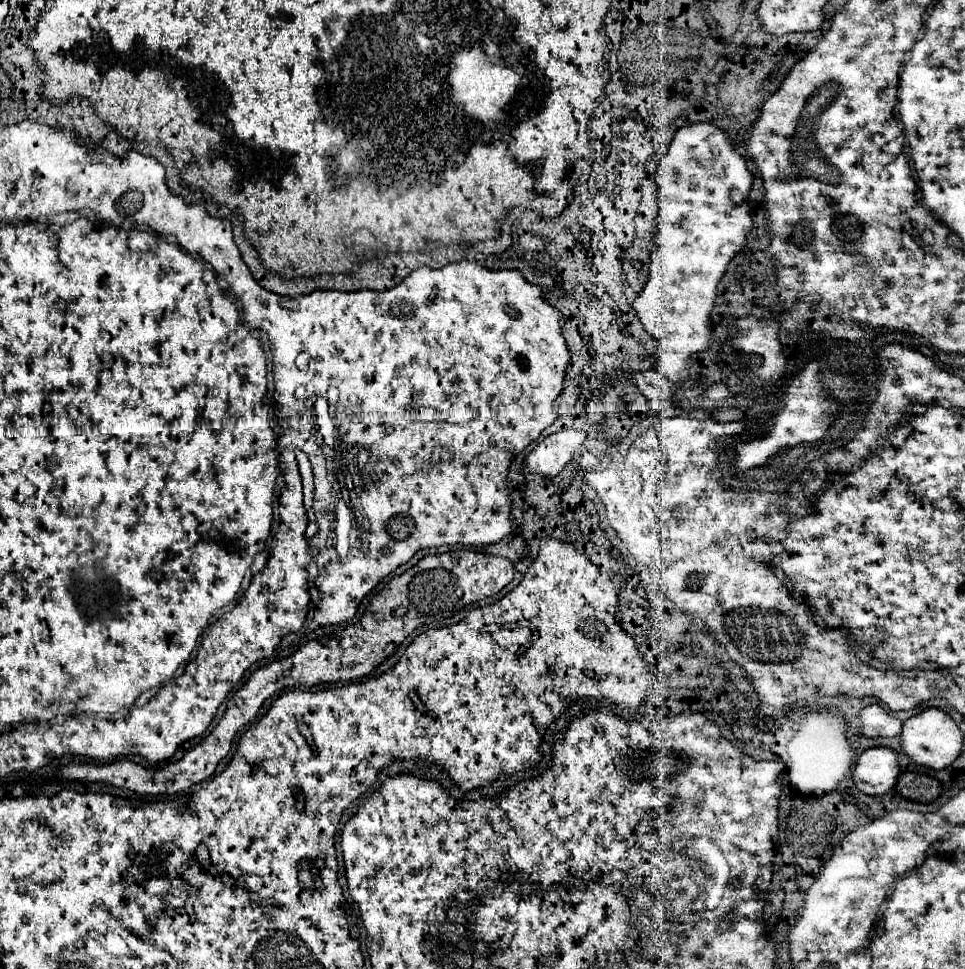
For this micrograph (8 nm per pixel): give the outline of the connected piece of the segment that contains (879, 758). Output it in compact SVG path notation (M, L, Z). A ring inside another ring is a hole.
M881 746L881 748L869 748L857 758L853 780L861 792L875 796L891 790L899 774L901 768L897 752Z

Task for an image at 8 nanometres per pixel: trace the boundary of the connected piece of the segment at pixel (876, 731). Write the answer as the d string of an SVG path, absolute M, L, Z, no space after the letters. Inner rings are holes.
M871 704L859 714L861 734L867 738L893 738L901 734L901 720L891 716L883 706Z

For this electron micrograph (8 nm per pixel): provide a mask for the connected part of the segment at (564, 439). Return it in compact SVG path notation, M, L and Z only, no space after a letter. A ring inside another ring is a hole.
M563 430L543 438L537 448L525 458L525 466L531 472L545 476L557 476L567 462L573 460L577 448L585 442L585 432L581 430Z

